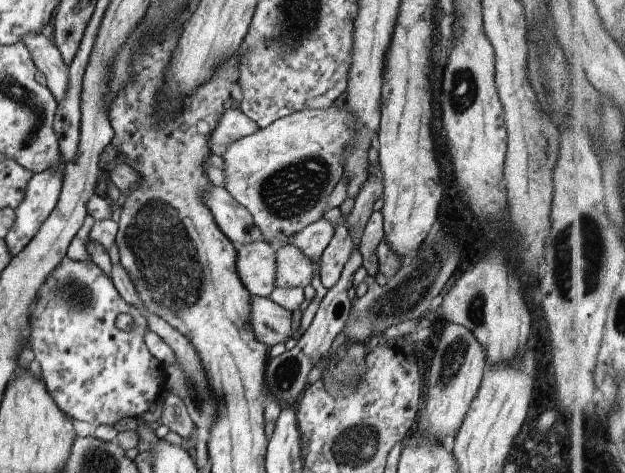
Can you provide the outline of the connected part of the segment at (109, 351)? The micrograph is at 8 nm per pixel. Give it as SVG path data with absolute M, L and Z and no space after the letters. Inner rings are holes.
M65 258L42 285L34 305L30 307L29 321L27 344L36 356L36 369L55 405L66 416L96 428L100 425L114 426L122 419L147 413L164 391L164 365L150 354L144 340L150 330L145 316L126 303L110 277L91 260L80 262ZM121 314L133 317L131 331L123 331L115 325Z

